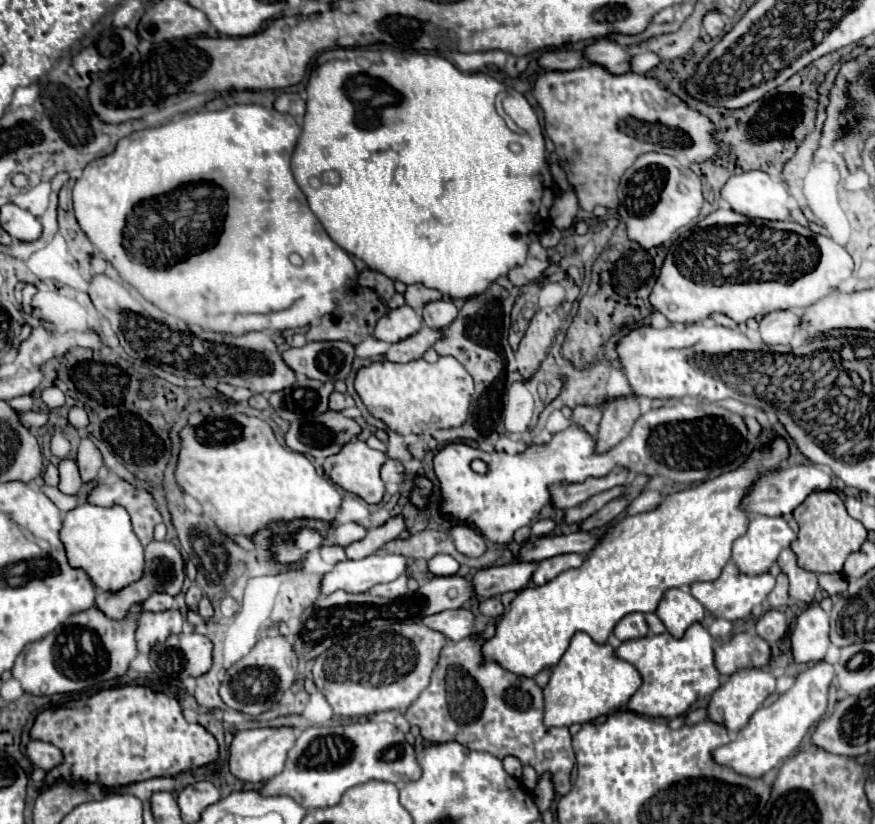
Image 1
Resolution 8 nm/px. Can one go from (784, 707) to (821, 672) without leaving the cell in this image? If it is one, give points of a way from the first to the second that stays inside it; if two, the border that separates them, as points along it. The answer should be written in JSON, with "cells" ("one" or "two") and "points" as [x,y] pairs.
{"cells":"one","points":[[801,685]]}

